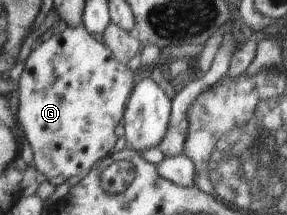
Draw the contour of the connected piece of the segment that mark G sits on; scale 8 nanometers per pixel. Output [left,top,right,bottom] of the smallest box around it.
[16,25,135,186]

